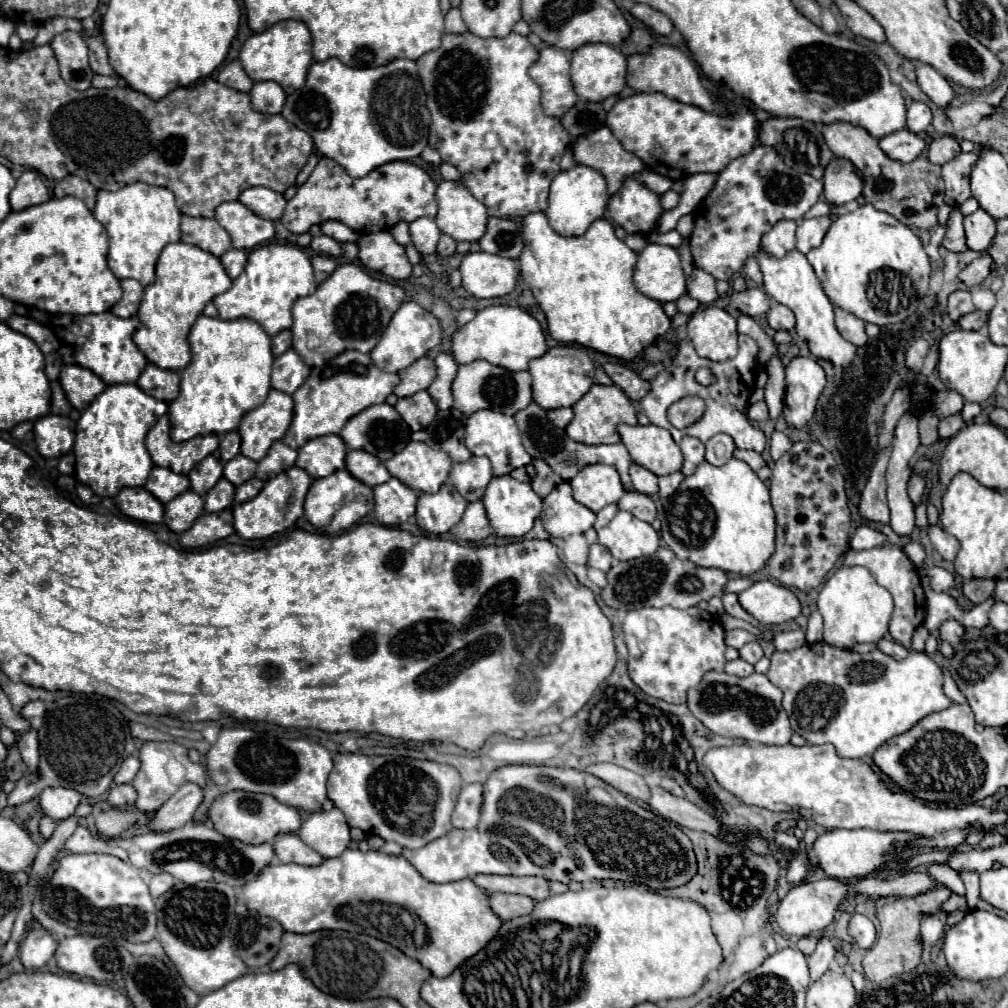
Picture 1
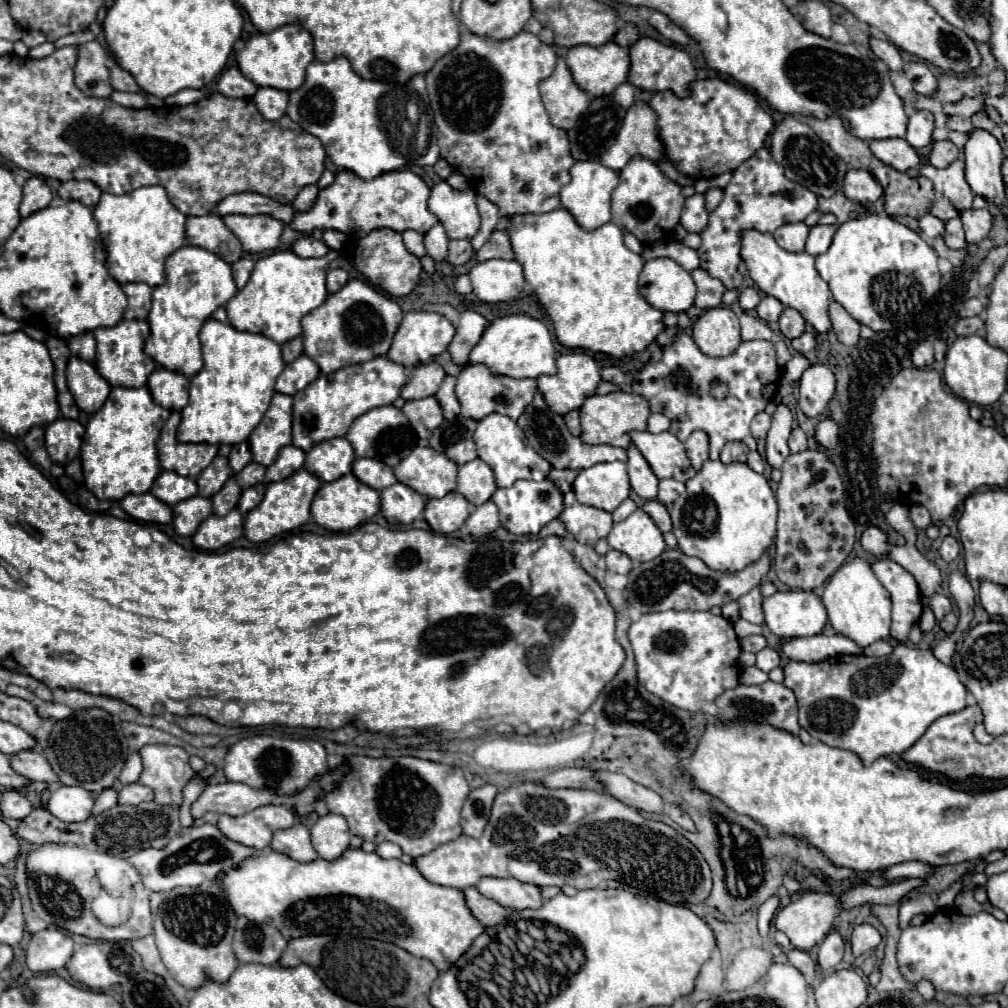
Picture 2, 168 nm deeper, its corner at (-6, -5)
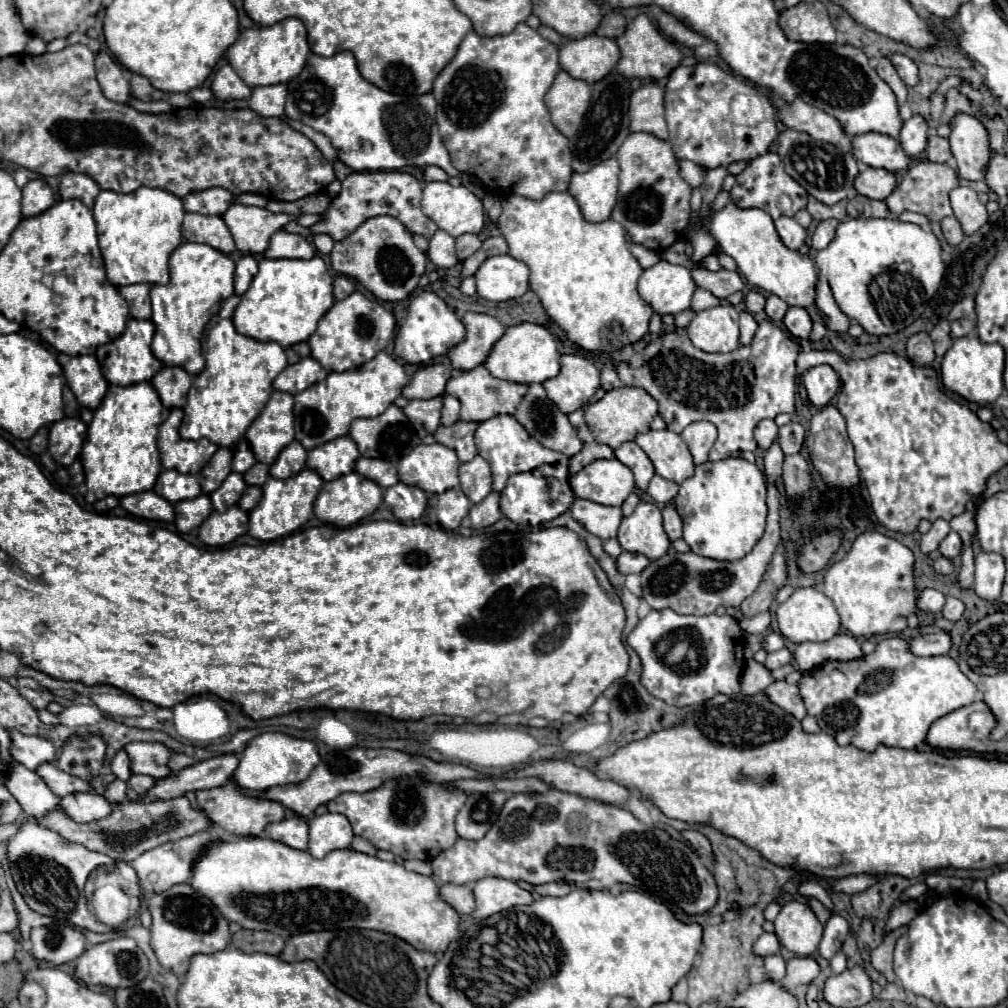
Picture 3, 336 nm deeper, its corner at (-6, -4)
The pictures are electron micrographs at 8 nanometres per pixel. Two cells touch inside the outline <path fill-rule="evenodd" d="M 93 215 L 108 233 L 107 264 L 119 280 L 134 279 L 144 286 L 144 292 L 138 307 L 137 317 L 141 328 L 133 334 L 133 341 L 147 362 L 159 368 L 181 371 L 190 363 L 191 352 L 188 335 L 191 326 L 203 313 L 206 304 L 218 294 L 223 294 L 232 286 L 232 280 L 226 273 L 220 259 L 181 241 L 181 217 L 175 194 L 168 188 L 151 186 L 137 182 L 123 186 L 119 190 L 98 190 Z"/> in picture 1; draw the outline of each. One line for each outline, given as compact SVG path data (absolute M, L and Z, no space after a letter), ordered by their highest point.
M137 182L137 184L123 186L115 191L100 189L93 215L108 233L107 264L119 280L134 279L144 287L152 285L155 282L156 261L162 249L166 244L181 241L181 217L183 215L178 210L175 194L168 188Z
M183 241L166 244L156 261L155 282L144 287L137 312L141 328L133 334L133 341L147 362L166 370L183 370L191 359L188 345L191 326L206 304L230 286L232 280L219 257Z

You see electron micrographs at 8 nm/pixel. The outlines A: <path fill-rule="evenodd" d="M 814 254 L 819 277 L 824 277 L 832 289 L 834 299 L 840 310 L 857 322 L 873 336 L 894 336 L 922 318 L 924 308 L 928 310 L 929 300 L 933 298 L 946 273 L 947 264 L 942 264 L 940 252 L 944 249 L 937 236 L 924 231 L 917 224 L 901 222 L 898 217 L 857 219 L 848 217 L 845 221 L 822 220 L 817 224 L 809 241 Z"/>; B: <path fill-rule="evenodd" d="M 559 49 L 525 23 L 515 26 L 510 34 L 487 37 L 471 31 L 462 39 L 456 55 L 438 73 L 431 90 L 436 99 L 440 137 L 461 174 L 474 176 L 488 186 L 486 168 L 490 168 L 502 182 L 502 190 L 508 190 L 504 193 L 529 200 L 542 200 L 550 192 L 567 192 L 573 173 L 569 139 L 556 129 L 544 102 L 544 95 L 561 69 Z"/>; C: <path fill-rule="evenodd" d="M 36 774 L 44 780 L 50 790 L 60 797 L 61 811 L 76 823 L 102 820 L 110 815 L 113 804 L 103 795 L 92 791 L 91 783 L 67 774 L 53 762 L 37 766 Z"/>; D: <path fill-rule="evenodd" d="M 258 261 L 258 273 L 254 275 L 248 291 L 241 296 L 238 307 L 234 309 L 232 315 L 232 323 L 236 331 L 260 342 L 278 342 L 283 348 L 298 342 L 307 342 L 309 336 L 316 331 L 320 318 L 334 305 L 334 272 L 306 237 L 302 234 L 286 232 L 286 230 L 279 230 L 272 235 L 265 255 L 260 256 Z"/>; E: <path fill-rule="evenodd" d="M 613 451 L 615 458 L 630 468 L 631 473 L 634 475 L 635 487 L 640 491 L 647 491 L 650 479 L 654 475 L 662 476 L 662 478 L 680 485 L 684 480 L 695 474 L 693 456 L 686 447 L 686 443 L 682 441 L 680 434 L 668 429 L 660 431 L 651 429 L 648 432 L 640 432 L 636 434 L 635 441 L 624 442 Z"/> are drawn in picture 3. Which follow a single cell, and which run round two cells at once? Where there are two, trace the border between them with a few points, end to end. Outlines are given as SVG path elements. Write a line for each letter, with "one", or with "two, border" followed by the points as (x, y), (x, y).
A: two, border (839, 221), (833, 238), (827, 245), (816, 252)
B: one
C: two, border (91, 791), (77, 791), (60, 797)
D: two, border (317, 254), (310, 259), (263, 256)
E: two, border (635, 440), (635, 443), (650, 460), (655, 474)

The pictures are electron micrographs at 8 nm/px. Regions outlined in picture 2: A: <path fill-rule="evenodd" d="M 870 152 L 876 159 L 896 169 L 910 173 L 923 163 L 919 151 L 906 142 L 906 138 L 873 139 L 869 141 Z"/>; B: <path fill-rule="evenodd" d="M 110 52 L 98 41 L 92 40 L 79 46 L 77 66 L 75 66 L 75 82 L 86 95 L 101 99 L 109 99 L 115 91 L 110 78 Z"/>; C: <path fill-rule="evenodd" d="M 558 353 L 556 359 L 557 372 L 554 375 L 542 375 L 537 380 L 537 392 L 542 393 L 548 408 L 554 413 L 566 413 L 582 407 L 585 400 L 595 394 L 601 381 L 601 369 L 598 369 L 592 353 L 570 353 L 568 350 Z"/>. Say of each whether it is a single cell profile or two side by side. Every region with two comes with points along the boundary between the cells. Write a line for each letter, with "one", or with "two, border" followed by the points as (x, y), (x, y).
A: one
B: one
C: one

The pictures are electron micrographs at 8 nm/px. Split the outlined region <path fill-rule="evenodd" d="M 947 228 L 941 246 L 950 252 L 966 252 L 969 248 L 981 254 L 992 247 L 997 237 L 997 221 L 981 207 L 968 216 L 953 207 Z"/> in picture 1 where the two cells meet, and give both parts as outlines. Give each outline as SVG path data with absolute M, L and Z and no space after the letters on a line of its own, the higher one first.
M953 207L949 218L947 218L947 230L944 240L942 240L941 246L949 250L950 252L966 252L968 250L966 234L963 225L962 212L958 207Z
M979 207L963 219L969 250L981 254L992 247L997 237L997 221L986 210Z

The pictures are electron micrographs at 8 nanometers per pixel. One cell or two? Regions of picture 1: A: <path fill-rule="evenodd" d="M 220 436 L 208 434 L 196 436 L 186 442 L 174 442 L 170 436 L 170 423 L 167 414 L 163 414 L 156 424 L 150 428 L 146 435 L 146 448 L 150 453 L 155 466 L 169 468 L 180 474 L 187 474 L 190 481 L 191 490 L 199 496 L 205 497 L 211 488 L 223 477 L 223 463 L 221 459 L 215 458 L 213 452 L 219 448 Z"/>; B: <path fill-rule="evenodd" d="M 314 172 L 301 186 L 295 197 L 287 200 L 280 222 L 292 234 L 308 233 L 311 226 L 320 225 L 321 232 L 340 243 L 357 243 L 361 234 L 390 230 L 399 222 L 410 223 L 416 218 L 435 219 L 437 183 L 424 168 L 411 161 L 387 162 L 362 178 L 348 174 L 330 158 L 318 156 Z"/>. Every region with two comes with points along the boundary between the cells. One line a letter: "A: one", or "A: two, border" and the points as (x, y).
A: two, border (211, 455), (198, 461), (188, 474)
B: two, border (318, 224), (328, 219), (335, 219), (345, 223), (360, 234)

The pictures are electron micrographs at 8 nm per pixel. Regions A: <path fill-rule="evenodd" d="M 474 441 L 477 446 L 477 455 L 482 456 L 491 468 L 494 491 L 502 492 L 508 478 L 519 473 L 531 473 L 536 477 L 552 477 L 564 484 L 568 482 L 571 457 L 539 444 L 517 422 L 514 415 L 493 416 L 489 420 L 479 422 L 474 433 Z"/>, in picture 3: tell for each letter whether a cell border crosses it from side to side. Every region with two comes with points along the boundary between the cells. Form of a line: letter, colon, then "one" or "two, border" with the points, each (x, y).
A: one

